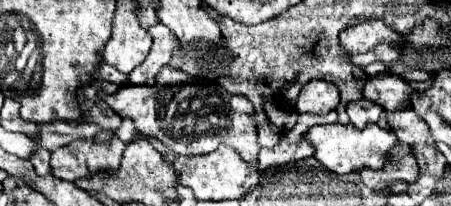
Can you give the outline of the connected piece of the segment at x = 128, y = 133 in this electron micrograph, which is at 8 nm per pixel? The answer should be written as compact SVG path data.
M120 116L122 118L122 124L116 128L116 136L124 142L124 144L128 144L128 142L132 142L136 136L136 126L134 126L134 122L128 118L128 116Z

